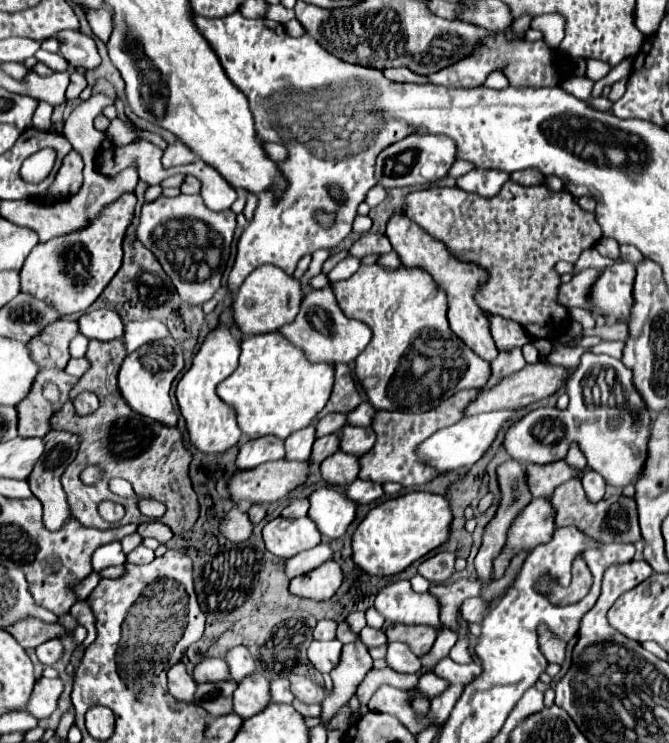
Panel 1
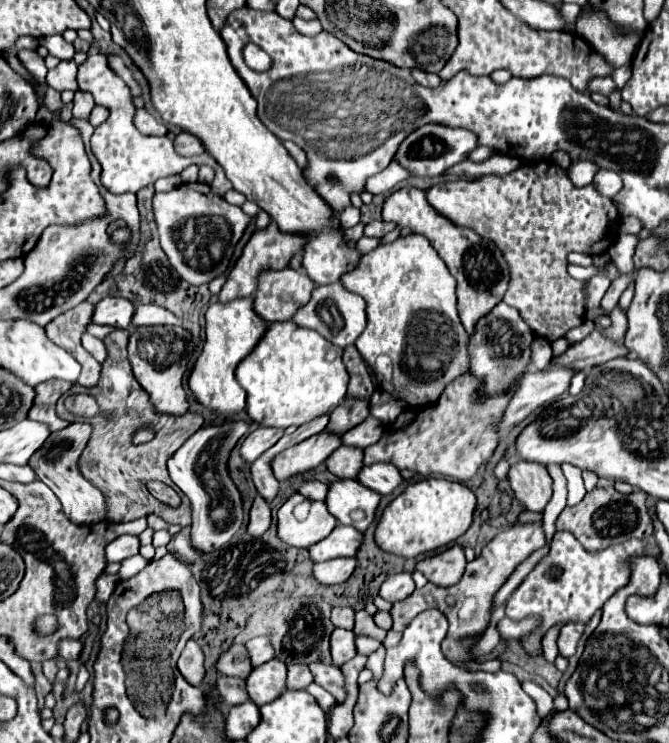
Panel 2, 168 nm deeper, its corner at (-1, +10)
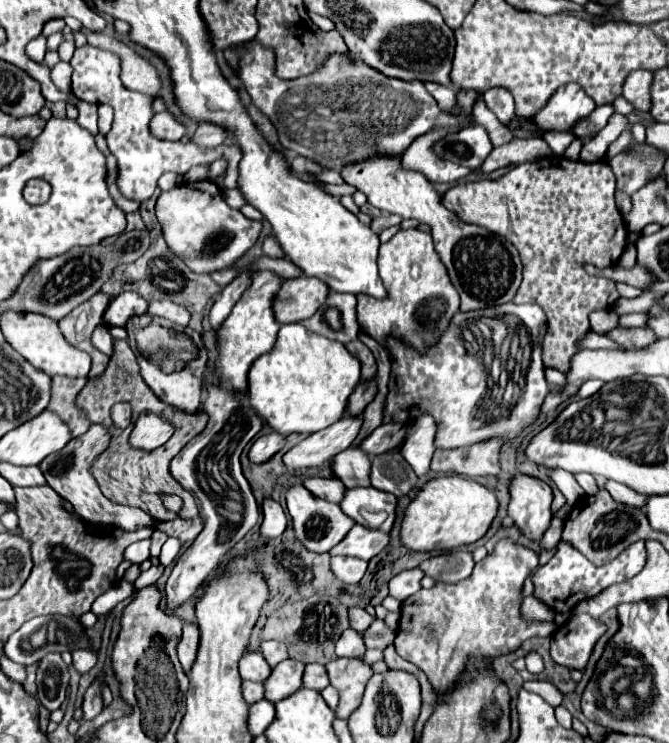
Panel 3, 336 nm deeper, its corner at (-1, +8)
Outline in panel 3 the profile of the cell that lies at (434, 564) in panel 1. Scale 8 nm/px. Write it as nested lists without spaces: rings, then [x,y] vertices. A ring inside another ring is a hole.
[[[448,551],[448,553],[422,561],[420,569],[426,575],[434,577],[436,581],[456,583],[456,581],[462,581],[472,575],[474,559],[472,559],[472,553],[468,553],[468,551]]]

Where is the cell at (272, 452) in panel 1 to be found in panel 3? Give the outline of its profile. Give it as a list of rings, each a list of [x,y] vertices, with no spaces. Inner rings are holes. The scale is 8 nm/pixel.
[[[268,433],[268,435],[262,435],[260,439],[254,441],[248,457],[250,457],[252,463],[266,463],[282,447],[284,447],[284,435],[280,435],[280,433]]]

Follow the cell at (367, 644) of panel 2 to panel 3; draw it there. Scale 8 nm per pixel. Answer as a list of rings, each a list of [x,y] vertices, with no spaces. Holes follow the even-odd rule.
[[[376,619],[364,633],[364,643],[366,647],[382,647],[386,649],[388,645],[394,643],[394,637],[396,637],[396,631],[386,627],[386,623],[382,619]]]

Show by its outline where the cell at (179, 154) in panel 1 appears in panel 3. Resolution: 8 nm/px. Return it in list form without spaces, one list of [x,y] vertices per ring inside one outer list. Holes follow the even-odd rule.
[[[200,123],[198,131],[192,137],[192,143],[198,143],[202,147],[218,147],[226,139],[228,131],[214,123]]]

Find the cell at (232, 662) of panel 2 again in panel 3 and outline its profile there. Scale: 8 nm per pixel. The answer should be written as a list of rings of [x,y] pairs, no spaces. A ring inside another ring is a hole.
[[[246,653],[244,659],[240,659],[240,675],[242,679],[260,681],[264,683],[272,673],[272,667],[266,663],[266,659],[260,653]]]

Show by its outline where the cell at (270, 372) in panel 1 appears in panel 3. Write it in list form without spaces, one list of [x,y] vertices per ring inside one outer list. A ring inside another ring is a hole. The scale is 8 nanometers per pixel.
[[[302,323],[282,325],[274,349],[258,357],[248,373],[248,397],[266,423],[282,433],[316,433],[344,417],[348,397],[360,383],[360,361],[332,339],[306,331]]]

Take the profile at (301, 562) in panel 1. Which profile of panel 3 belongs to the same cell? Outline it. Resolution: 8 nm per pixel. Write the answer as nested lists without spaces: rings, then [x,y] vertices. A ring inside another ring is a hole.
[[[354,525],[350,535],[338,547],[330,551],[330,555],[352,555],[370,561],[378,553],[382,553],[390,543],[390,533],[378,531],[378,529],[368,529],[362,525]]]

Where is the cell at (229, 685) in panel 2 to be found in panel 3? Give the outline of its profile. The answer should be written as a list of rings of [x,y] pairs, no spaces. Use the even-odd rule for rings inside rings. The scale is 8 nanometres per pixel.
[[[244,681],[242,683],[242,693],[244,693],[246,701],[252,705],[252,703],[256,703],[256,701],[260,701],[264,697],[264,685],[254,683],[254,681]]]

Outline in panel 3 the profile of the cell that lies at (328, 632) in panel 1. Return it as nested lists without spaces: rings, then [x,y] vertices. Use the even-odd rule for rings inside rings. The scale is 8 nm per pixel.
[[[352,607],[350,609],[350,627],[356,629],[358,633],[364,633],[374,623],[374,619],[376,617],[368,615],[366,609],[362,609],[362,607]]]

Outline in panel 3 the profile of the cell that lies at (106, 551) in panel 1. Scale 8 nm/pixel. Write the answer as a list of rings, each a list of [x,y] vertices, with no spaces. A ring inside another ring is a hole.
[[[150,539],[132,543],[132,545],[124,551],[124,559],[132,561],[132,563],[142,563],[142,561],[150,559]]]

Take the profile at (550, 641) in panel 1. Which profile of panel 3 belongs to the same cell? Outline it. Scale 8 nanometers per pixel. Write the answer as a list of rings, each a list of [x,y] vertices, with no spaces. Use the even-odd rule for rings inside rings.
[[[586,613],[574,615],[550,637],[550,657],[566,669],[586,669],[590,653],[606,633],[606,625]]]

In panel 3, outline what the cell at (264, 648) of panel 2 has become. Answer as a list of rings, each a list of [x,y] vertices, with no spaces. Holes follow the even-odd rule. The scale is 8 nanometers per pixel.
[[[262,641],[260,653],[264,655],[264,659],[266,659],[272,667],[276,667],[280,661],[288,659],[288,649],[286,649],[286,645],[284,645],[282,641]]]

